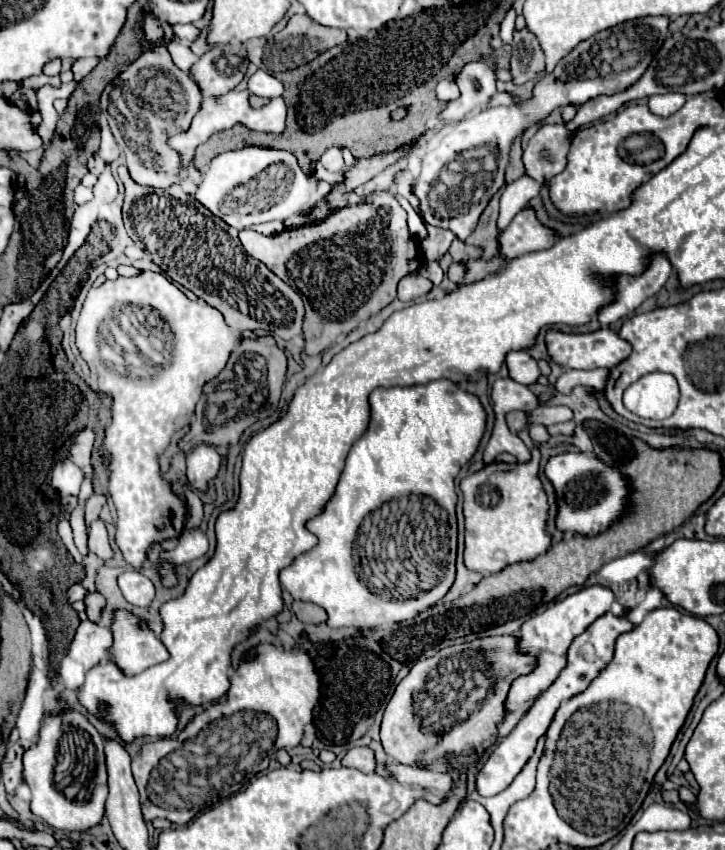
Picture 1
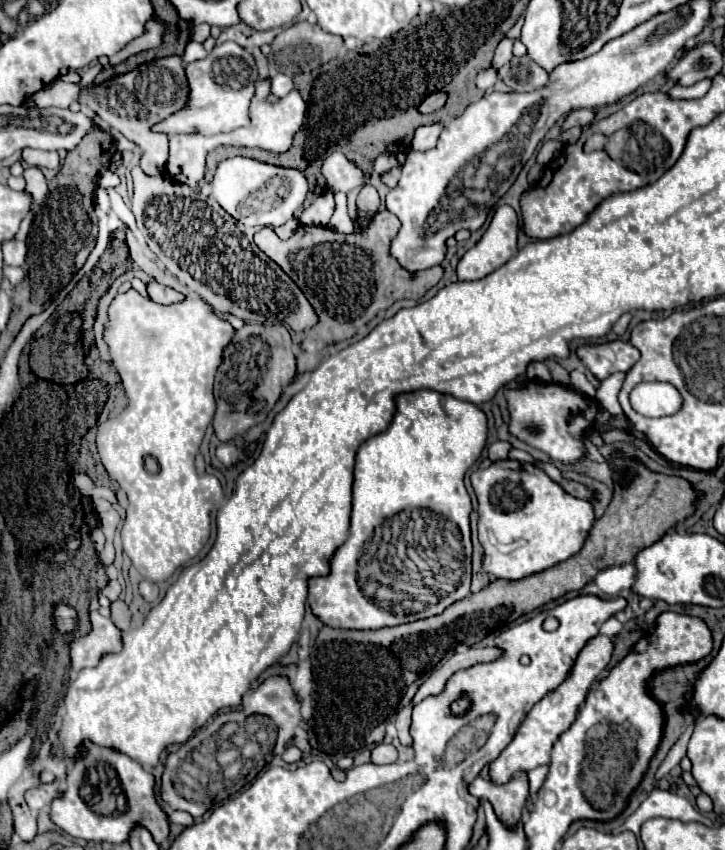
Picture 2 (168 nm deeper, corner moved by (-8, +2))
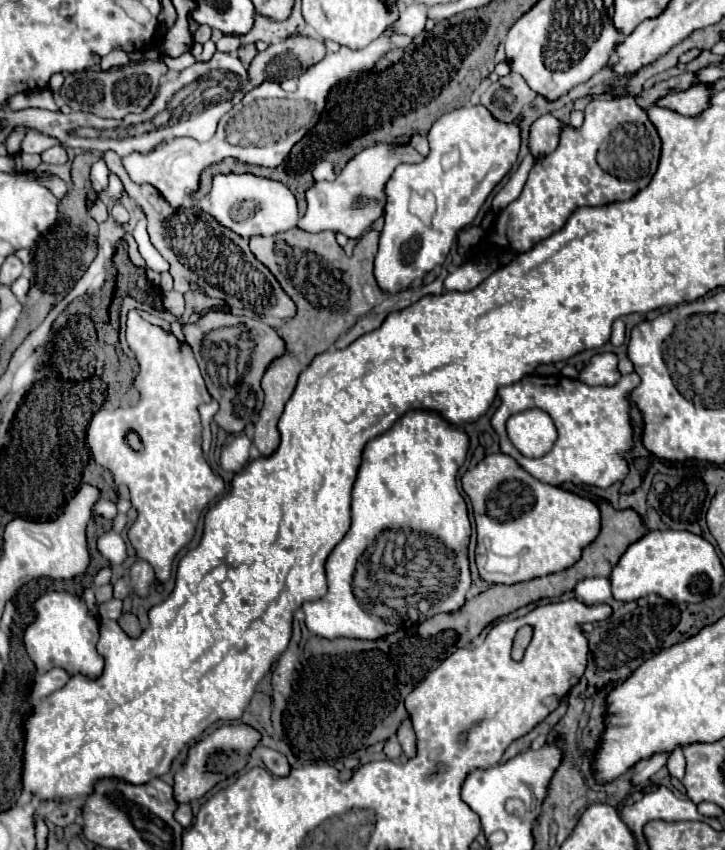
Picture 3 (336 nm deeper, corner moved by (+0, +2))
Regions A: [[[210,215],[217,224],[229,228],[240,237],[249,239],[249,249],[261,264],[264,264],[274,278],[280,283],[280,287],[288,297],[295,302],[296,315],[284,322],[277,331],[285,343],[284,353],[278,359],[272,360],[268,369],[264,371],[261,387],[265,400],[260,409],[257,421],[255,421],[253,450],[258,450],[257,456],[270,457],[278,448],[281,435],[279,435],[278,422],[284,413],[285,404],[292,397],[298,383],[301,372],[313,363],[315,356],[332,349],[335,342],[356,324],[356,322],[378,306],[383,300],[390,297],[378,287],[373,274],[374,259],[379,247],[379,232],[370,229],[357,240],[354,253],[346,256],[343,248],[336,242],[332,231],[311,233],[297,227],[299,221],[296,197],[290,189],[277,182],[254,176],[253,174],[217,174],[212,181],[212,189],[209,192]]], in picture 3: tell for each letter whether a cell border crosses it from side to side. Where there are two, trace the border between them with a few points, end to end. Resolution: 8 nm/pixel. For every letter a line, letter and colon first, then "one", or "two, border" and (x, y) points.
A: two, border (296, 227), (290, 227), (271, 235), (252, 236), (249, 239)

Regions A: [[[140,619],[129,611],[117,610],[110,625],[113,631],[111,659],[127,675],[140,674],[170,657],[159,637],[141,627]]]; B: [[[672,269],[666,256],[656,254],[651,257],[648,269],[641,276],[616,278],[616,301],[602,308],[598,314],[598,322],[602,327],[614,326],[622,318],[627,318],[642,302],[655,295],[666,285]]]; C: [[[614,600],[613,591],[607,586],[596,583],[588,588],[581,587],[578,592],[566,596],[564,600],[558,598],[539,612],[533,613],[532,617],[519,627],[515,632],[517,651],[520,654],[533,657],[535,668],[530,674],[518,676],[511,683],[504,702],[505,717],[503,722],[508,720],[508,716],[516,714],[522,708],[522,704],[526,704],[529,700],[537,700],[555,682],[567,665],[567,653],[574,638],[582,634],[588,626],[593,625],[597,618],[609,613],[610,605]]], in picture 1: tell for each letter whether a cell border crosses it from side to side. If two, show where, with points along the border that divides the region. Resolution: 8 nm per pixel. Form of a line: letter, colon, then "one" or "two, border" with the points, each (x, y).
A: one
B: one
C: one

